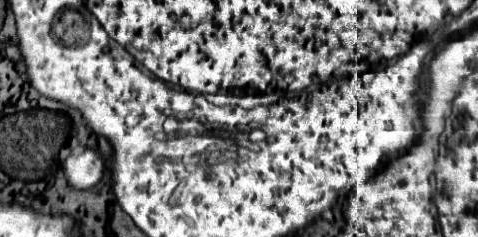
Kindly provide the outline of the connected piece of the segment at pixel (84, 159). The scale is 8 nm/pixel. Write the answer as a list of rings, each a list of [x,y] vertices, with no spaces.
[[[85,148],[81,154],[73,154],[65,160],[65,176],[75,188],[93,188],[101,182],[105,172],[105,158],[95,148]]]

